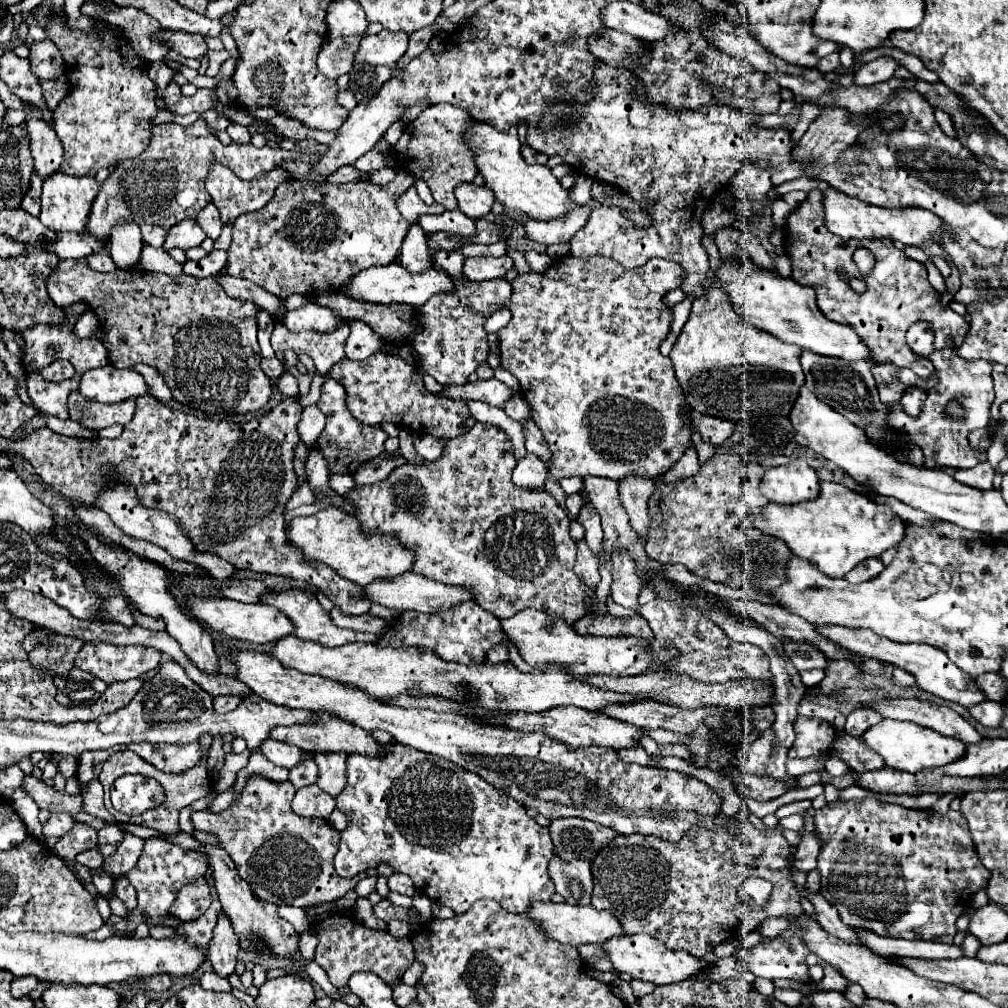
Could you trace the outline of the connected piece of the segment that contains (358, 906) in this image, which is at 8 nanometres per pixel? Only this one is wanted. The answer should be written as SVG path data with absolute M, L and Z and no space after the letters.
M357 898L357 902L355 902L354 907L357 921L363 922L363 924L367 924L367 926L371 926L371 928L375 928L375 930L387 930L387 924L385 924L383 920L379 920L379 918L375 918L375 916L373 916L371 902L369 902L367 898Z

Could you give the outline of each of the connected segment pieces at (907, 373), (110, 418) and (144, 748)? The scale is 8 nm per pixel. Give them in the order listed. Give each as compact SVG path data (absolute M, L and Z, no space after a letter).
M875 364L875 366L871 366L871 374L875 376L883 404L899 402L901 396L905 394L905 390L911 386L921 386L921 388L925 386L927 390L931 390L937 384L935 372L927 380L923 380L917 374L913 374L911 370L897 368L893 364Z
M71 392L69 396L69 418L85 428L101 430L111 424L125 426L131 422L133 414L135 414L133 398L117 404L101 404L101 402L89 402L79 392Z
M191 742L185 746L169 746L169 744L130 744L130 750L139 754L145 762L153 764L161 772L181 774L193 766L197 766L203 758L203 750L199 742Z

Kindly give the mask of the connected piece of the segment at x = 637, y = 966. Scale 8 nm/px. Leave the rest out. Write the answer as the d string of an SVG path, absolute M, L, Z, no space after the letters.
M645 934L613 936L607 942L601 942L599 946L605 952L605 956L609 958L609 962L615 966L615 970L627 972L633 978L639 978L639 980L645 980L645 982L653 982L653 984L681 982L681 980L697 974L697 970L701 970L701 966L705 966L703 960L695 960L691 954L685 954L683 950L679 950L679 952L667 950L665 944L661 944L655 938L649 938Z

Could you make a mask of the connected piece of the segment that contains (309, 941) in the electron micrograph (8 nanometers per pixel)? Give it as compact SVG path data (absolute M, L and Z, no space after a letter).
M307 930L300 935L299 949L303 960L307 960L307 962L315 960L315 946L317 946L317 936L313 930Z

